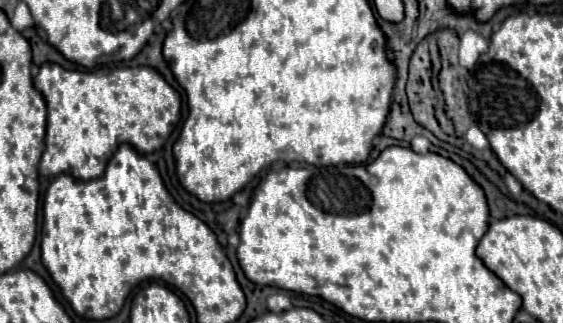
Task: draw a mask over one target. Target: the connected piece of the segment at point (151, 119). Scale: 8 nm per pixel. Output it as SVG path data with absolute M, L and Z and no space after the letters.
M42 64L34 78L34 88L44 96L48 106L46 148L38 164L38 172L44 178L52 178L58 174L72 174L80 180L100 178L108 160L120 144L128 142L138 154L150 154L166 142L180 120L180 94L154 68L148 66L80 72L64 70L58 64Z

